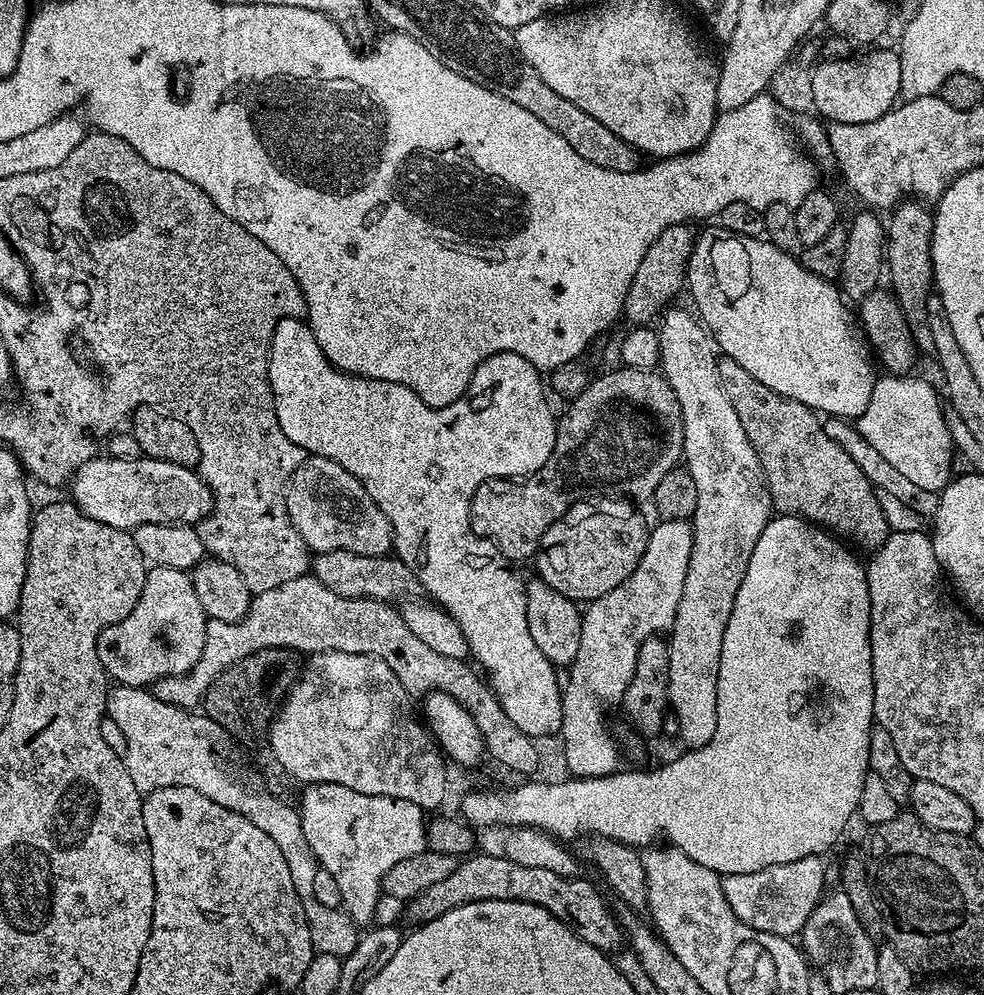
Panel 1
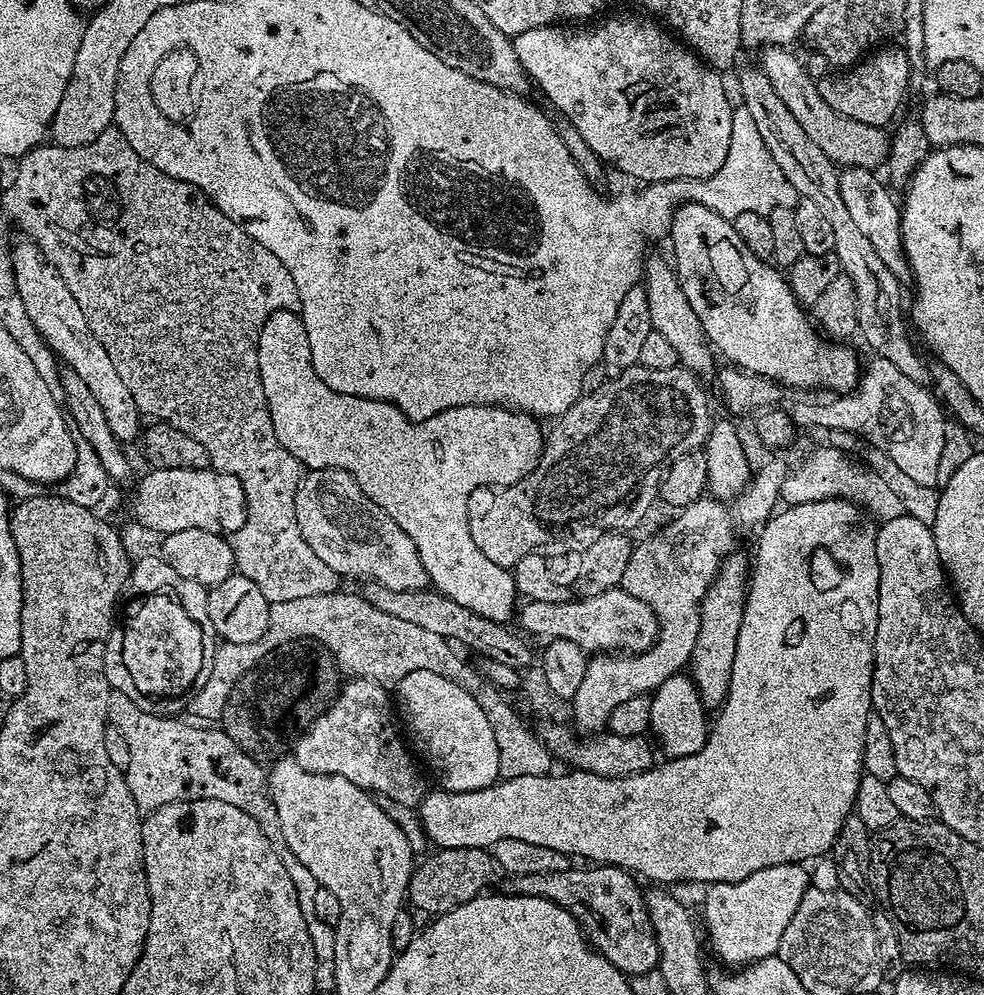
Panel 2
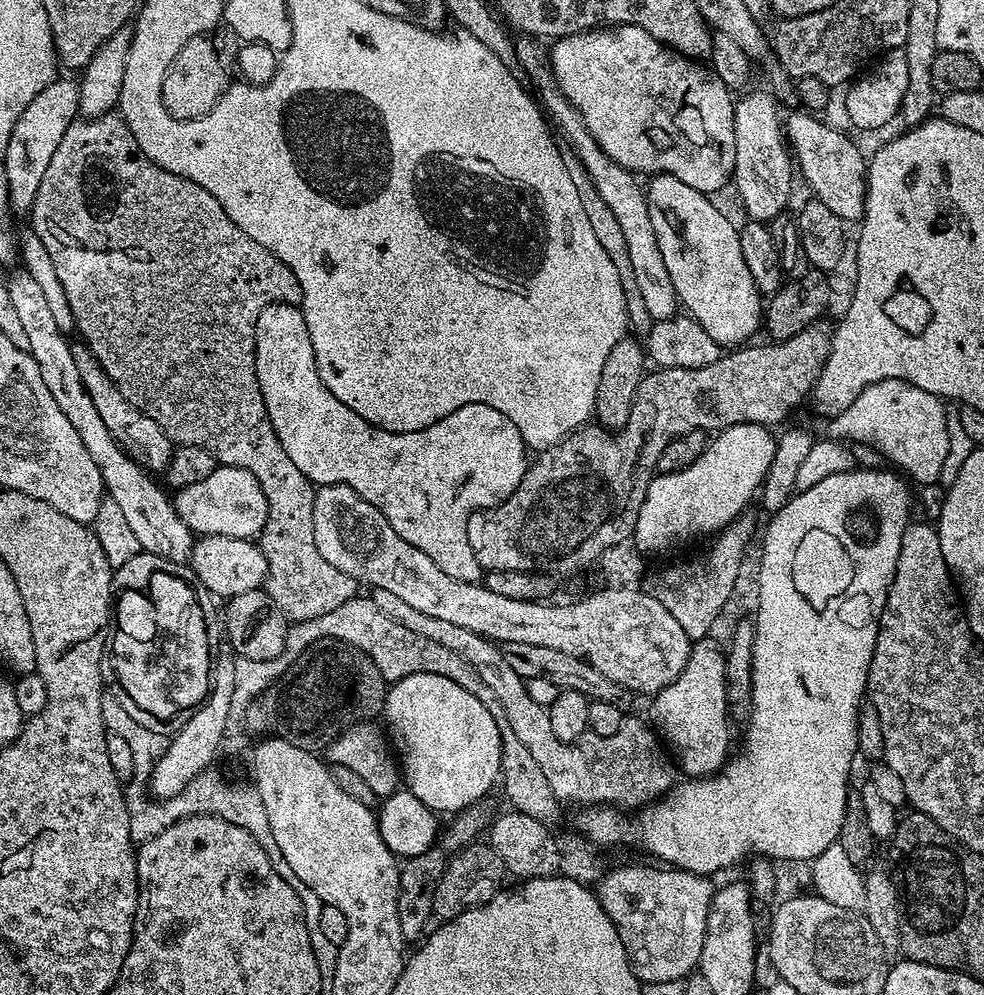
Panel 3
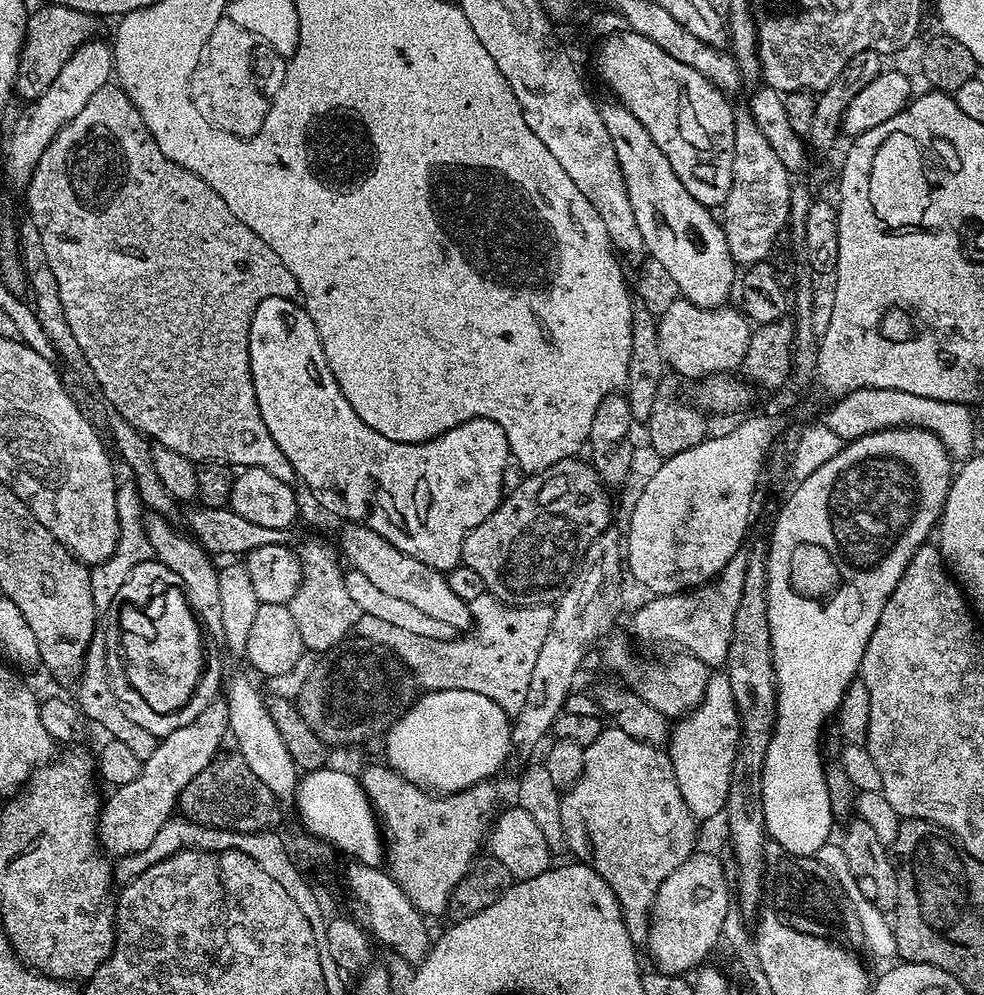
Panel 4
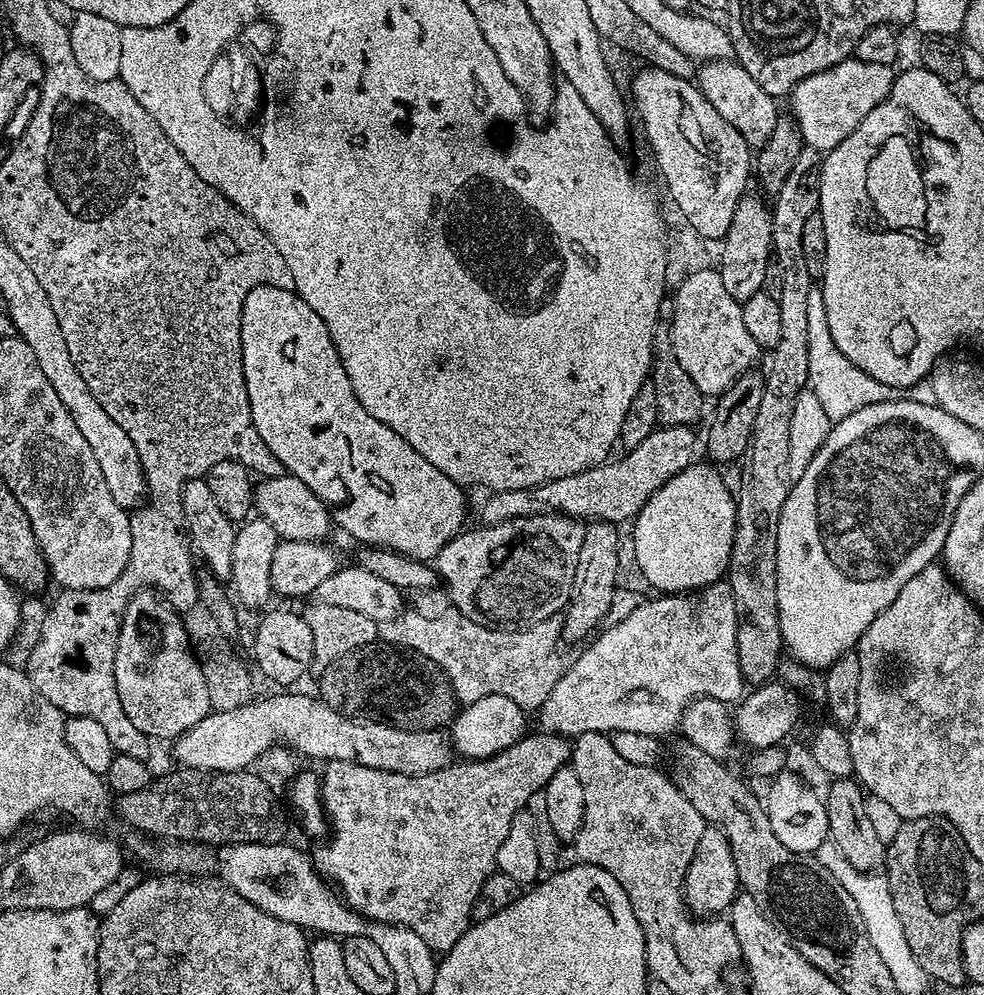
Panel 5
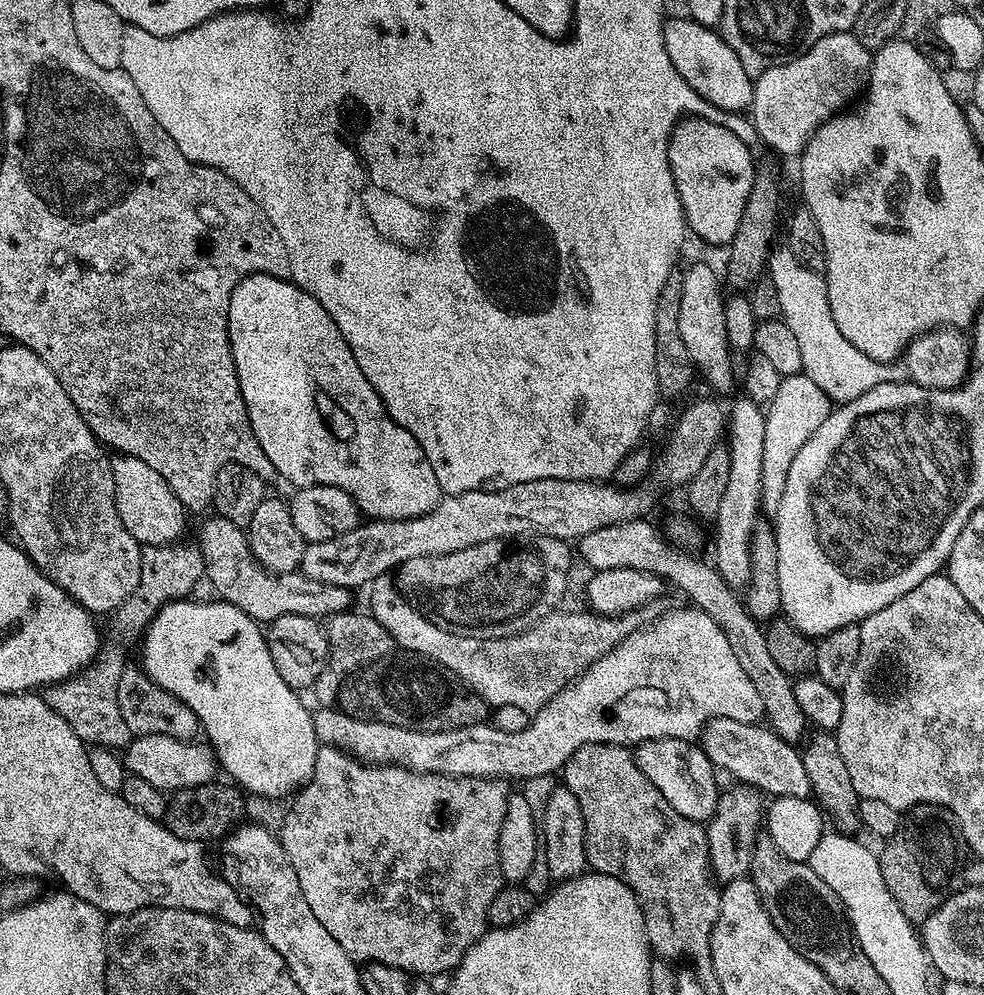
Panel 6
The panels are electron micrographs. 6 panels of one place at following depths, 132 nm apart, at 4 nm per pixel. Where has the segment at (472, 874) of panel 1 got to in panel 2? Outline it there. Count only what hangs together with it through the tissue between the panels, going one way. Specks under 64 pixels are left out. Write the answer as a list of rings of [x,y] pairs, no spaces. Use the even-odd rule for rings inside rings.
[[[569,866],[566,870],[555,872],[554,874],[522,874],[521,876],[508,876],[507,891],[513,896],[529,896],[530,898],[546,898],[562,910],[576,919],[580,924],[580,929],[589,944],[596,951],[601,952],[607,960],[623,972],[625,976],[631,978],[638,974],[657,971],[660,962],[660,951],[656,935],[652,929],[652,923],[648,917],[648,911],[644,905],[644,892],[639,888],[637,877],[633,873],[611,866],[584,866],[588,868],[576,868]]]

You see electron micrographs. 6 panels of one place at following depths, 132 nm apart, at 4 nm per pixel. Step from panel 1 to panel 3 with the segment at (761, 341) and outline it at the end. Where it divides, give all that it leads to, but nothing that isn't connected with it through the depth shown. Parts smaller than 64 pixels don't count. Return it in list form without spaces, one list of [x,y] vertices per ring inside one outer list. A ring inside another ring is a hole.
[[[656,174],[649,180],[652,181],[646,184],[646,195],[650,223],[683,311],[722,346],[740,346],[751,341],[748,339],[762,328],[762,293],[756,289],[742,259],[737,225],[732,225],[708,201],[711,199],[694,190],[694,186],[686,186],[686,182],[678,182],[678,178],[667,174]]]

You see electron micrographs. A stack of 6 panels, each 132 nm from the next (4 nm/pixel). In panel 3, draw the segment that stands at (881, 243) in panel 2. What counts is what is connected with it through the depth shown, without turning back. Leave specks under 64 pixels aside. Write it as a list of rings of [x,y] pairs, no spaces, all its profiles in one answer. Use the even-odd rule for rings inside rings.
[[[799,111],[784,122],[784,132],[799,173],[801,170],[815,199],[824,202],[840,220],[859,221],[864,214],[867,192],[867,159],[844,133],[816,120],[815,115]]]

